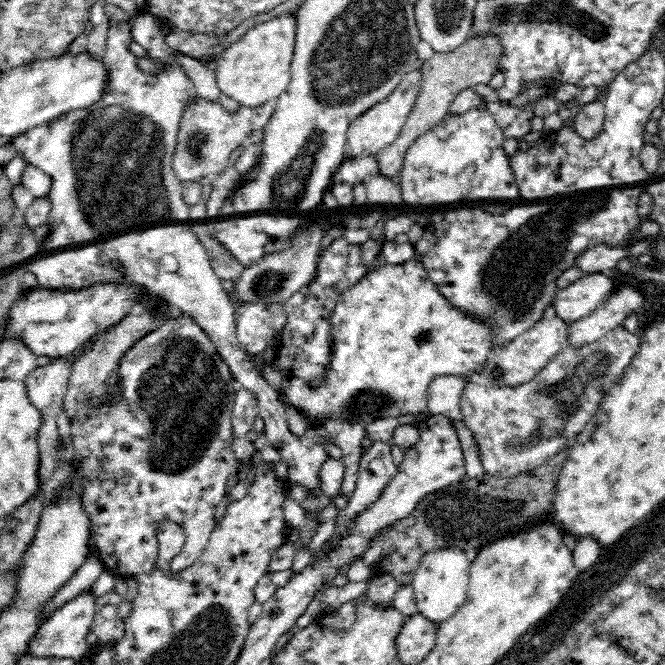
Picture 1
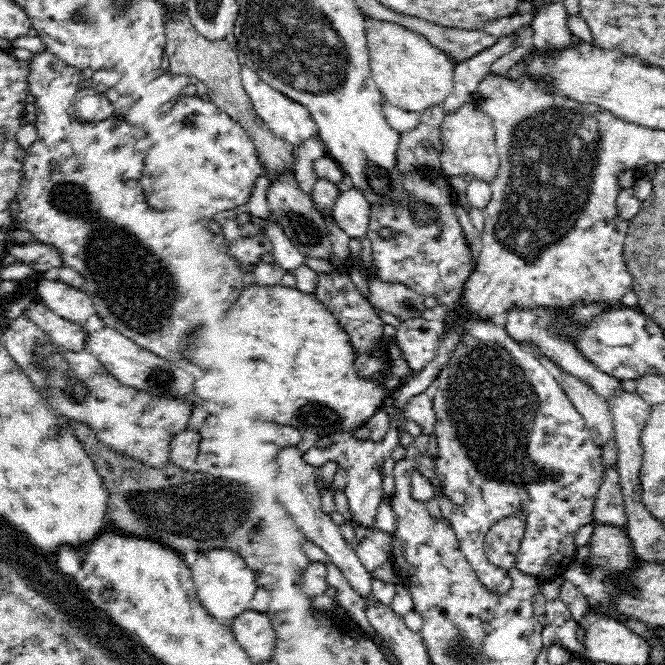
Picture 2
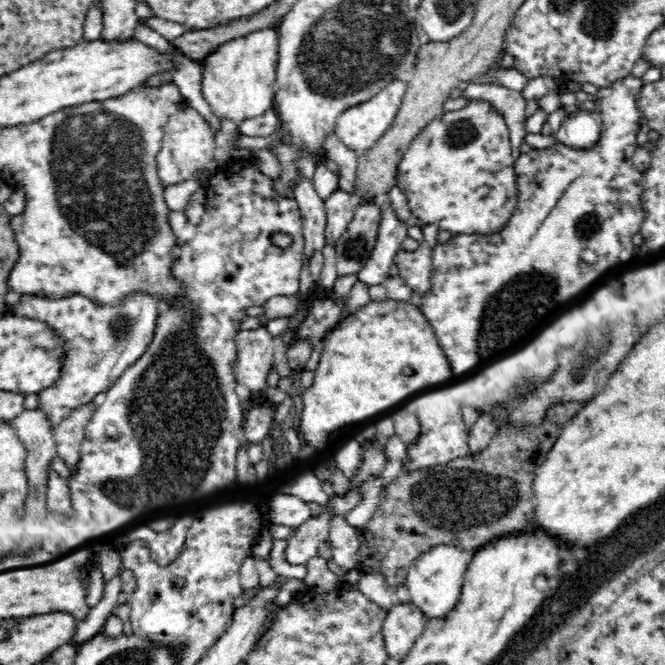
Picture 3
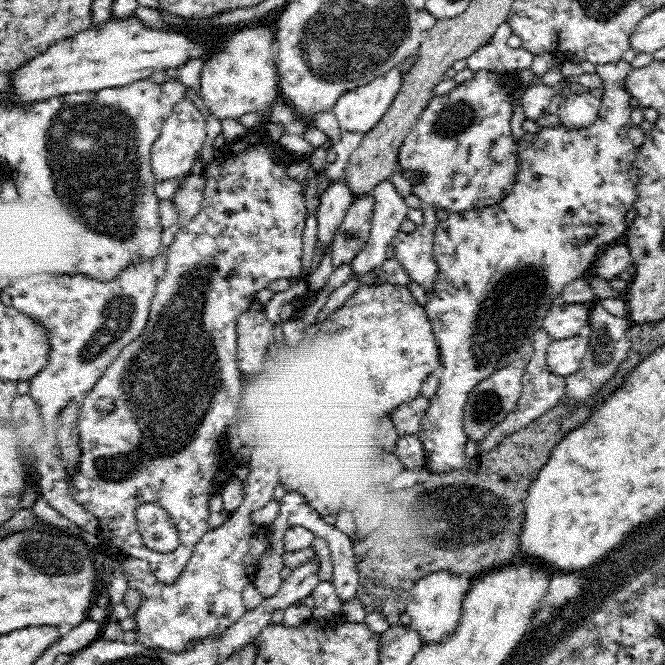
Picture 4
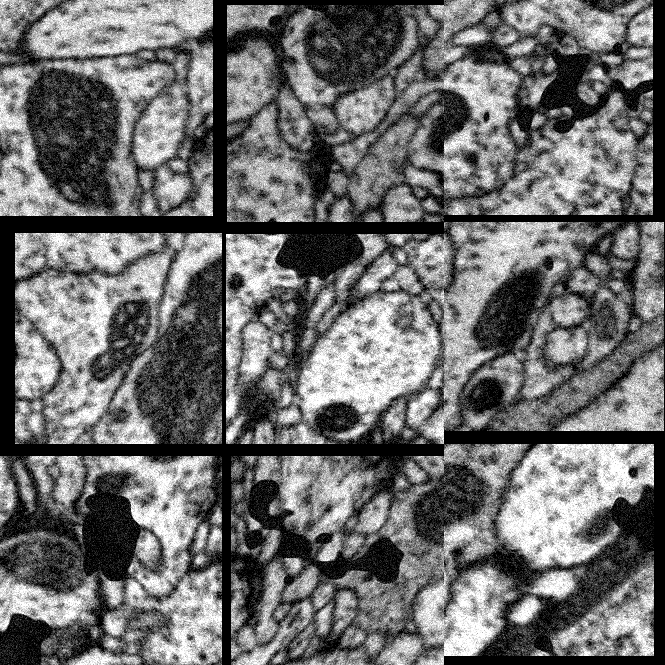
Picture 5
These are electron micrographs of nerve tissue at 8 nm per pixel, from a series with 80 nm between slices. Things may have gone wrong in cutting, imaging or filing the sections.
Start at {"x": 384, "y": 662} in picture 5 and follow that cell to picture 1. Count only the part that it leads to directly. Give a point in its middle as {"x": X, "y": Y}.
{"x": 417, "y": 638}

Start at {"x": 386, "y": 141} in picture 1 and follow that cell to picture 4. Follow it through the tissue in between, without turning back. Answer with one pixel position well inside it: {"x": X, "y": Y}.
{"x": 358, "y": 112}

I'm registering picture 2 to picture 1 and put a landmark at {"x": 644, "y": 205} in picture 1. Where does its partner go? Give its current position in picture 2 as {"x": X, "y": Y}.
{"x": 9, "y": 208}

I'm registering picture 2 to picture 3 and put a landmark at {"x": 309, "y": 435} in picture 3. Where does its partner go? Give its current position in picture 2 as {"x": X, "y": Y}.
{"x": 365, "y": 411}

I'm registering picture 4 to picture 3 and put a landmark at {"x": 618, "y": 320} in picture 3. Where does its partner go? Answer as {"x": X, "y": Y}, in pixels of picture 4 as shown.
{"x": 621, "y": 345}

